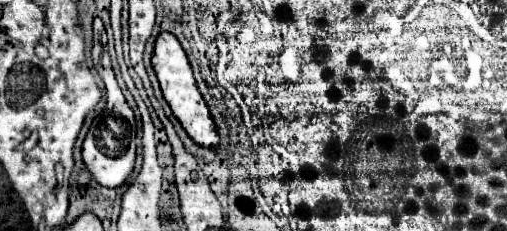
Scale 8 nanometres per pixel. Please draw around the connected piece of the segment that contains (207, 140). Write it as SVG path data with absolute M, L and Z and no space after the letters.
M163 31L157 41L155 41L155 53L153 53L153 69L157 73L157 79L161 83L161 91L163 91L163 97L165 101L169 103L173 115L179 119L179 123L183 125L183 129L187 131L187 135L201 147L205 149L217 149L219 145L219 131L217 131L217 125L209 113L209 107L205 105L199 89L197 89L197 83L195 83L195 77L193 77L193 71L191 71L191 65L189 65L189 59L181 47L181 43L177 41L175 35Z

